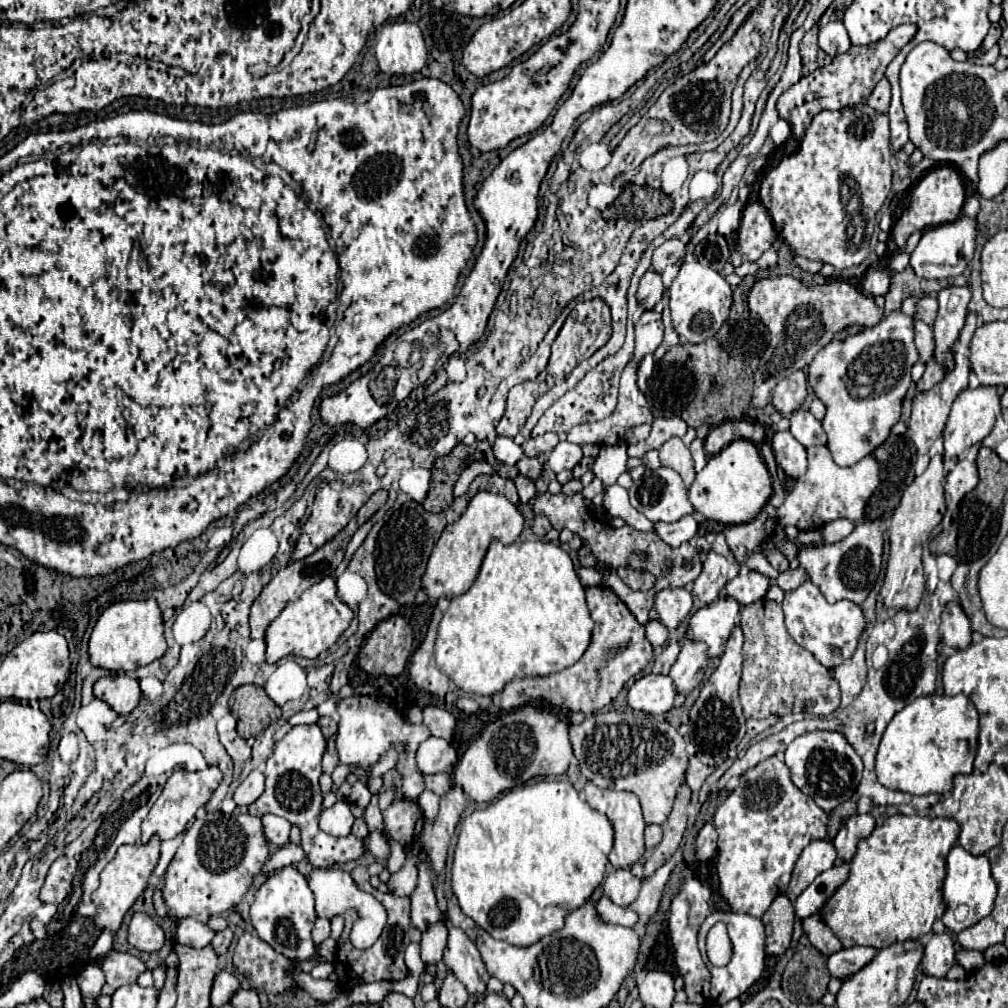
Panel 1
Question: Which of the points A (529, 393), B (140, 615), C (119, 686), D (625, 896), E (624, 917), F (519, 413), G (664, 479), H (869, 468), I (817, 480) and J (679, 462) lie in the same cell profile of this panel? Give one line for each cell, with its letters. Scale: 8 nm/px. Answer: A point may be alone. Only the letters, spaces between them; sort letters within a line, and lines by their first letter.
A F
B
C
D
E
G
H I
J

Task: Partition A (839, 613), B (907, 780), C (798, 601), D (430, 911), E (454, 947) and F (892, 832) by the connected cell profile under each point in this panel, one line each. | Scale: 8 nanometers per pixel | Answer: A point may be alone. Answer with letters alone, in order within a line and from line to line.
A C
B
D
E
F

